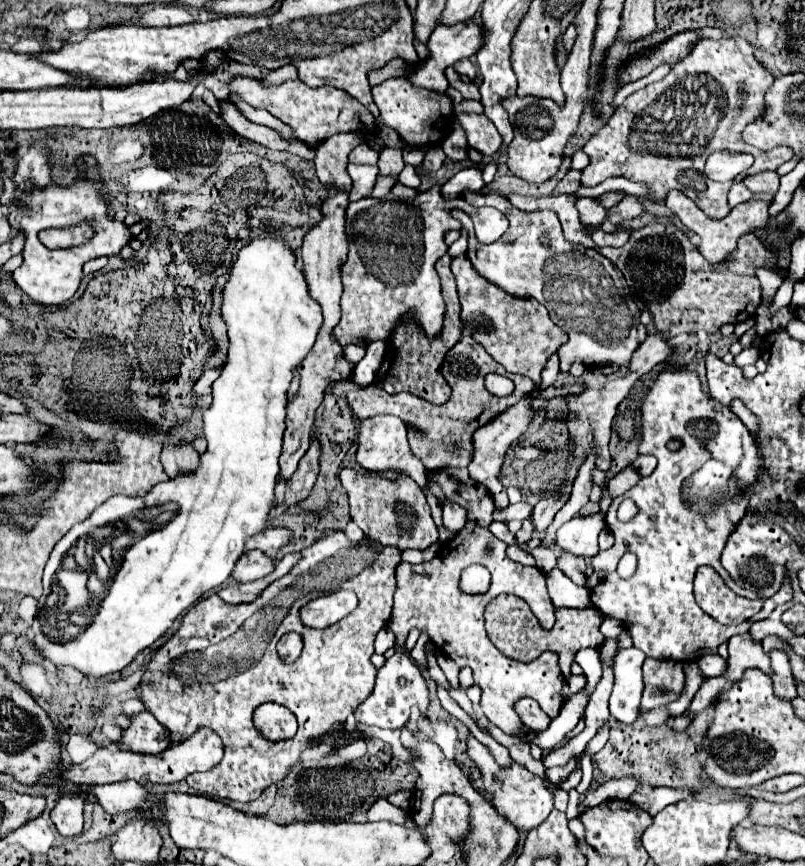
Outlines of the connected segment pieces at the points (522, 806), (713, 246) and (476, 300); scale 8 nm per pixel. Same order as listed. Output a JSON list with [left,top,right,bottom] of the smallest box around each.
[[467,734,553,830],[665,190,769,264],[451,256,567,384]]

